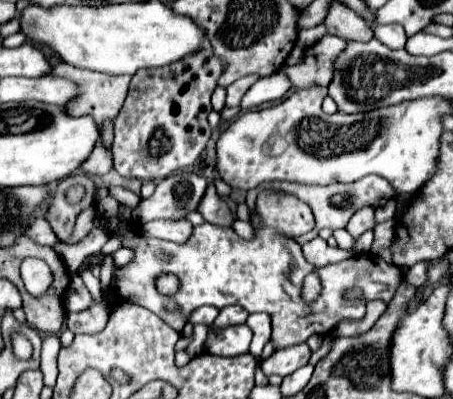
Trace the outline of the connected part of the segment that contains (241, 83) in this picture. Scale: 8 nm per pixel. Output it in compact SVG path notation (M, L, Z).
M248 75L248 77L242 77L242 79L238 79L236 83L232 83L232 85L228 87L226 107L238 107L238 105L240 105L240 99L244 97L244 93L250 89L250 85L252 85L256 79L258 79L256 75Z

